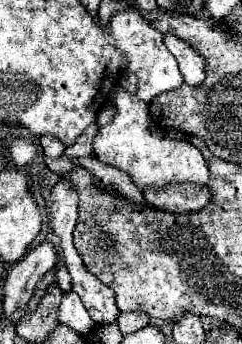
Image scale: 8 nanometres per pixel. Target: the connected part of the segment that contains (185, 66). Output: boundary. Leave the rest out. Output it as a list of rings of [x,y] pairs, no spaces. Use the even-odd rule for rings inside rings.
[[[165,34],[165,46],[177,58],[179,70],[181,70],[187,84],[197,86],[197,84],[201,84],[205,80],[203,58],[199,54],[195,54],[189,44],[185,44],[181,38],[177,38],[173,34]]]

